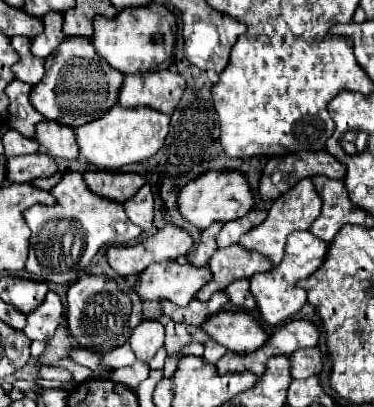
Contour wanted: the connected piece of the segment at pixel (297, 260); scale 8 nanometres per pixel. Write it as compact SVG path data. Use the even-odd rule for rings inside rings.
M297 231L297 233L291 233L287 237L287 245L285 245L285 257L283 261L273 267L271 271L265 271L265 273L259 273L259 275L253 275L249 279L251 283L251 295L255 297L255 303L257 303L257 309L263 317L263 321L271 327L277 327L285 321L289 321L293 315L299 313L299 309L307 303L305 299L305 291L303 289L297 289L297 281L309 277L311 273L317 271L317 267L321 265L321 261L325 259L325 253L327 253L327 243L313 237L309 231Z

